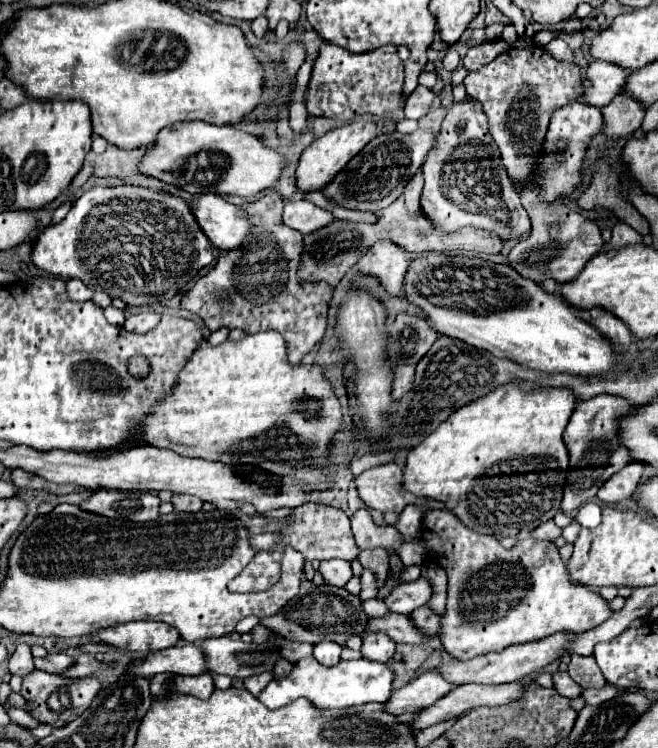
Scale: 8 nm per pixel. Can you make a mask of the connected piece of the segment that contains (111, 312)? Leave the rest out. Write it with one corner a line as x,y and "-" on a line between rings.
115,306
105,308
105,318
107,318
109,324
115,324
115,326
123,326
123,322
125,322
123,312
119,308
115,308

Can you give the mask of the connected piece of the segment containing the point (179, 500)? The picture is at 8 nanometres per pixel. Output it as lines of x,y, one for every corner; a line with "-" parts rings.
173,494
171,504
177,512
199,512
203,506
203,500
197,496
187,496
187,494

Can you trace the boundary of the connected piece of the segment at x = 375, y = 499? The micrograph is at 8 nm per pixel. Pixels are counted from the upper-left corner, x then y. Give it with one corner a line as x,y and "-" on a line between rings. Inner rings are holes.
389,462
389,464
381,464
359,474
355,478
355,486
361,500
369,508
379,510
379,512
399,514
409,504
417,504
417,506
425,504
427,498
417,498
403,490
401,478
403,478
403,470
395,462

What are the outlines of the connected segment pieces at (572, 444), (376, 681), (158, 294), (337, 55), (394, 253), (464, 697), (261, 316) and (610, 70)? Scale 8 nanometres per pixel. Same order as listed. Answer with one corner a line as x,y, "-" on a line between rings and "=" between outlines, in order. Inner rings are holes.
595,396
587,402
579,402
565,432
563,440
569,452
569,470
565,478
565,490
563,490
563,512
573,512
581,504
585,504
589,498
597,494
601,484
609,480
615,472
619,472
625,464
631,462
629,450
621,448
621,442
617,440
617,424
619,416
625,412
631,412
633,406
627,400
621,400
617,396
=
313,656
301,658
285,678
273,678
265,690
257,696
267,708
281,708
297,698
307,698
315,708
351,708
367,702
385,702
391,696
393,672
387,664
371,662
365,658
337,662
335,666
323,666
=
125,184
113,188
95,186
73,204
61,222
39,232
31,252
31,262
39,270
63,280
79,278
91,290
101,288
111,298
121,298
127,302
127,306
147,306
169,300
181,292
201,268
213,262
213,246
197,226
195,216
183,198
=
323,42
319,48
319,56
313,64
313,72
307,88
307,110
311,116
333,118
337,124
349,124
355,116
361,114
391,116
395,118
395,122
403,120
403,62
397,56
397,46
385,44
373,52
353,54
341,46
=
389,240
377,242
361,260
357,270
367,276
379,278
379,284
389,296
401,296
401,284
405,278
405,268
409,266
409,254
=
519,682
499,684
499,686
481,686
481,684
457,686
451,692
447,692
443,698
439,698
435,704
421,708
421,712
409,722
409,726
417,732
417,730
429,728
433,724
457,718
479,706
509,704
509,702
517,700
517,696
521,696
521,692
523,692
523,684
519,684
=
269,192
255,202
245,202
241,210
245,210
251,222
249,236
237,250
219,254
213,270
183,294
181,308
197,314
211,332
219,328
241,328
245,334
277,330
285,338
287,360
299,364
325,334
327,302
333,292
325,282
303,284
299,278
303,236
283,224
283,196
279,192
=
593,60
587,68
585,78
587,78
587,84
583,84
581,102
603,108
623,90
627,72
621,70
621,66
615,66
611,62

